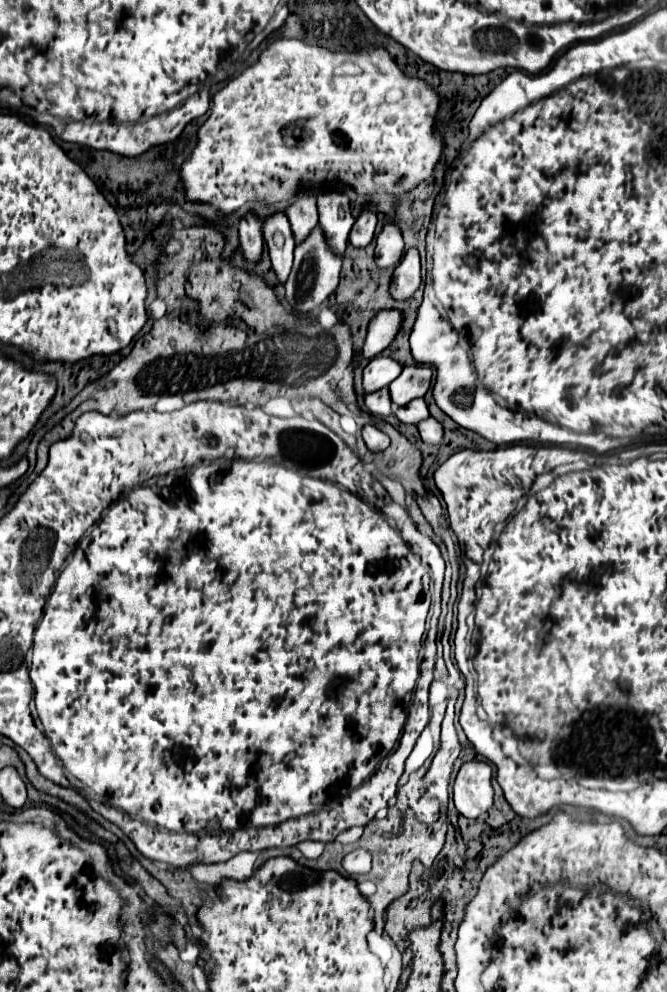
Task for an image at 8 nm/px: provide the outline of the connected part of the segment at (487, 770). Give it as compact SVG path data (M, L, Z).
M464 762L454 780L454 804L466 818L478 818L492 806L492 767L488 762Z

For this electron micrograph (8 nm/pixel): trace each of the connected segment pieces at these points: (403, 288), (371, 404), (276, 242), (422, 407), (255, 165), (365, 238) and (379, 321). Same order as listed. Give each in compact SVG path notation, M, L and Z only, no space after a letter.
M416 248L404 252L394 270L390 292L396 300L408 300L420 286L420 254Z
M382 388L382 390L376 390L376 392L366 394L364 404L370 410L370 414L374 414L374 416L386 418L386 416L392 414L392 400L390 400L388 388Z
M274 212L264 218L264 240L270 250L272 266L278 274L278 280L284 282L292 268L292 252L294 252L294 234L290 230L290 222L284 212Z
M416 398L416 400L412 400L410 404L396 408L394 414L396 414L396 418L398 418L400 422L404 422L404 424L418 424L420 420L424 420L424 418L430 416L424 398Z
M276 40L270 48L266 48L260 54L260 60L250 66L238 78L230 80L216 96L214 96L214 108L210 118L204 122L204 126L198 132L198 146L192 152L192 156L182 164L180 176L186 188L186 198L196 200L196 202L210 202L220 214L230 214L236 212L242 204L250 200L260 200L264 204L274 204L280 200L292 198L300 188L320 188L324 186L326 180L342 180L344 184L354 186L358 194L364 194L368 198L376 196L378 192L390 192L394 196L402 196L416 188L420 182L428 180L432 174L436 162L440 160L442 154L442 138L434 134L434 116L438 112L438 96L436 92L426 86L420 78L408 78L396 62L388 56L386 50L382 48L372 48L372 50L360 50L354 54L348 52L330 52L320 46L308 46L302 40Z
M366 204L360 212L360 216L356 218L352 232L350 232L350 244L356 248L364 248L372 242L374 238L374 228L376 228L376 210Z
M380 310L380 312L376 312L376 316L368 324L368 336L366 336L362 354L366 358L374 358L382 350L386 350L394 342L396 334L400 332L402 322L404 322L404 316L402 316L400 310Z

